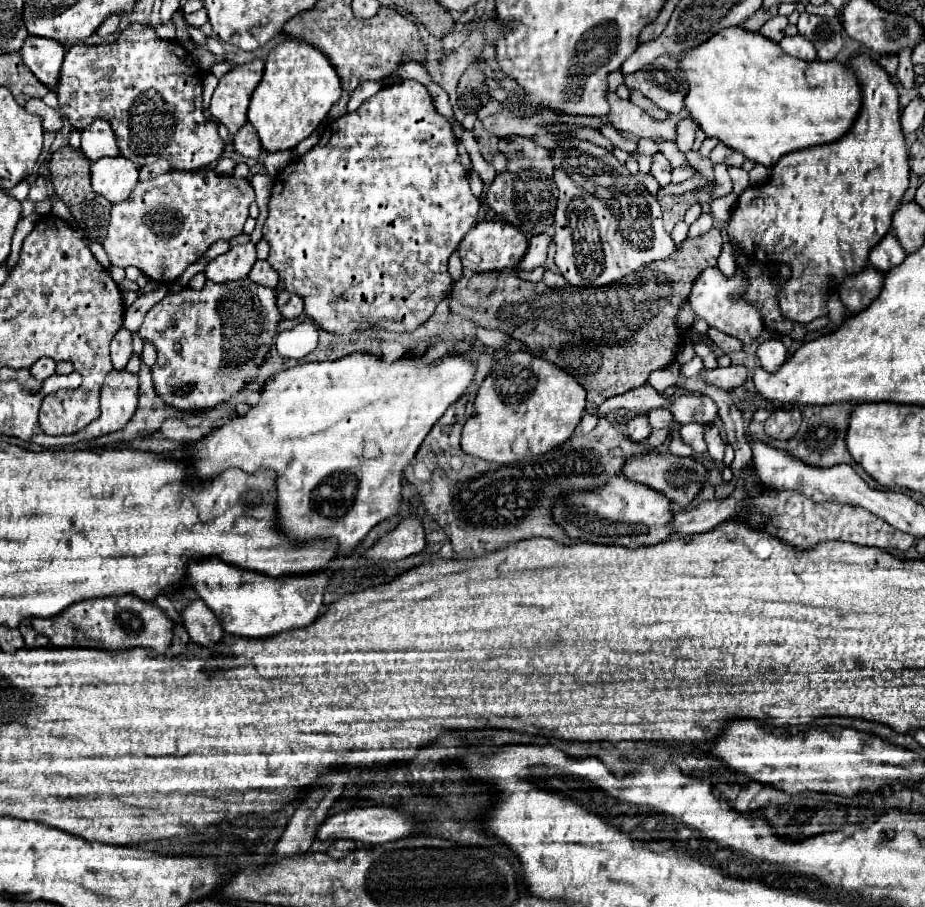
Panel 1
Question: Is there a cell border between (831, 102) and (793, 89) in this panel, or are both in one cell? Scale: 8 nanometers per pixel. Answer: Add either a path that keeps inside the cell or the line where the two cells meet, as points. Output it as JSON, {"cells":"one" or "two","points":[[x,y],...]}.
{"cells":"one","points":[[810,105]]}

